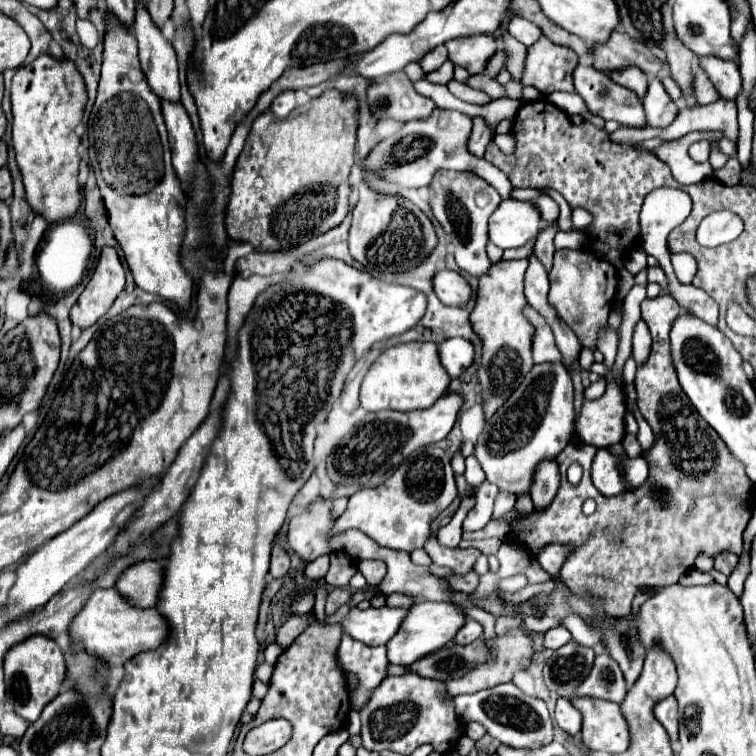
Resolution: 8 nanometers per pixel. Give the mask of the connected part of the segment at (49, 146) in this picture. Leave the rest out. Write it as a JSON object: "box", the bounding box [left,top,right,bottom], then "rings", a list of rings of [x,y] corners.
{"box":[10,54,86,224],"rings":[[[42,54],[32,64],[24,64],[16,70],[10,88],[10,102],[12,102],[12,148],[16,154],[16,164],[22,174],[22,184],[26,190],[26,202],[30,210],[38,216],[44,216],[48,224],[72,218],[80,206],[80,186],[78,186],[80,156],[76,152],[78,136],[74,128],[82,120],[86,104],[86,88],[82,76],[76,72],[76,66],[70,60],[54,60],[52,56]]]}

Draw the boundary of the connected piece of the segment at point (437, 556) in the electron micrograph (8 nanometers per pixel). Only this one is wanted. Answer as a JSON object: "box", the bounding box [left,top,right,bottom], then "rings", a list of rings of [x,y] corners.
{"box":[424,540,480,576],"rings":[[[430,540],[430,544],[426,544],[424,550],[430,554],[434,564],[446,566],[458,576],[464,576],[470,570],[474,570],[474,562],[480,556],[480,550],[474,550],[474,548],[466,548],[466,550],[462,550],[462,548],[442,548],[440,544],[436,544],[436,540]]]}

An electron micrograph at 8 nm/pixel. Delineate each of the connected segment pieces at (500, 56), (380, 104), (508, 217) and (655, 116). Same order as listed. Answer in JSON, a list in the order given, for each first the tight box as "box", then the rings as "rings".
[{"box":[484,50,508,78],"rings":[[[498,50],[494,56],[488,58],[486,62],[486,68],[484,68],[484,76],[488,78],[496,78],[502,70],[506,70],[506,62],[508,62],[508,54],[504,50]]]},{"box":[366,72,436,120],"rings":[[[396,72],[384,76],[382,80],[374,80],[366,90],[366,100],[376,120],[424,120],[432,114],[432,108],[436,108],[436,104],[430,98],[414,90],[412,82],[404,72]]]},{"box":[488,200,542,248],"rings":[[[502,200],[488,222],[488,240],[498,248],[518,248],[538,234],[542,226],[540,212],[520,200]]]},{"box":[644,78,678,126],"rings":[[[658,78],[650,80],[648,92],[644,96],[644,112],[648,126],[668,126],[678,114],[676,104],[670,100]]]}]

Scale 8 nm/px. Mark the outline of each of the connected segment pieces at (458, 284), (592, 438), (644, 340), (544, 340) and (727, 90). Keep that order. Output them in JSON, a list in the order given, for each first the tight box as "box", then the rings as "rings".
[{"box":[434,268,472,306],"rings":[[[448,268],[440,270],[434,276],[434,292],[440,298],[440,302],[444,302],[448,306],[462,306],[462,304],[470,302],[470,298],[472,298],[472,288],[470,288],[468,280]]]},{"box":[576,374,626,448],"rings":[[[606,374],[608,386],[598,400],[582,402],[582,410],[576,416],[576,434],[584,442],[590,442],[598,448],[612,446],[624,436],[624,414],[626,398],[622,386],[612,380],[612,374]]]},{"box":[632,320,652,364],"rings":[[[640,320],[640,322],[636,324],[634,340],[632,340],[632,344],[634,344],[632,356],[634,356],[634,360],[636,360],[638,364],[646,362],[646,358],[648,358],[648,354],[650,354],[650,342],[652,342],[652,340],[650,340],[648,326],[646,326],[646,322],[644,322],[644,320]]]},{"box":[524,306,562,364],"rings":[[[526,306],[524,310],[526,318],[536,326],[536,336],[532,342],[532,356],[534,356],[534,364],[544,364],[544,362],[562,362],[562,354],[554,342],[554,334],[550,330],[550,326],[546,324],[546,320],[532,308]]]},{"box":[700,58,742,102],"rings":[[[700,58],[700,66],[706,70],[706,74],[712,80],[714,88],[718,90],[720,98],[736,102],[736,98],[742,90],[738,62],[720,60],[720,58]]]}]

